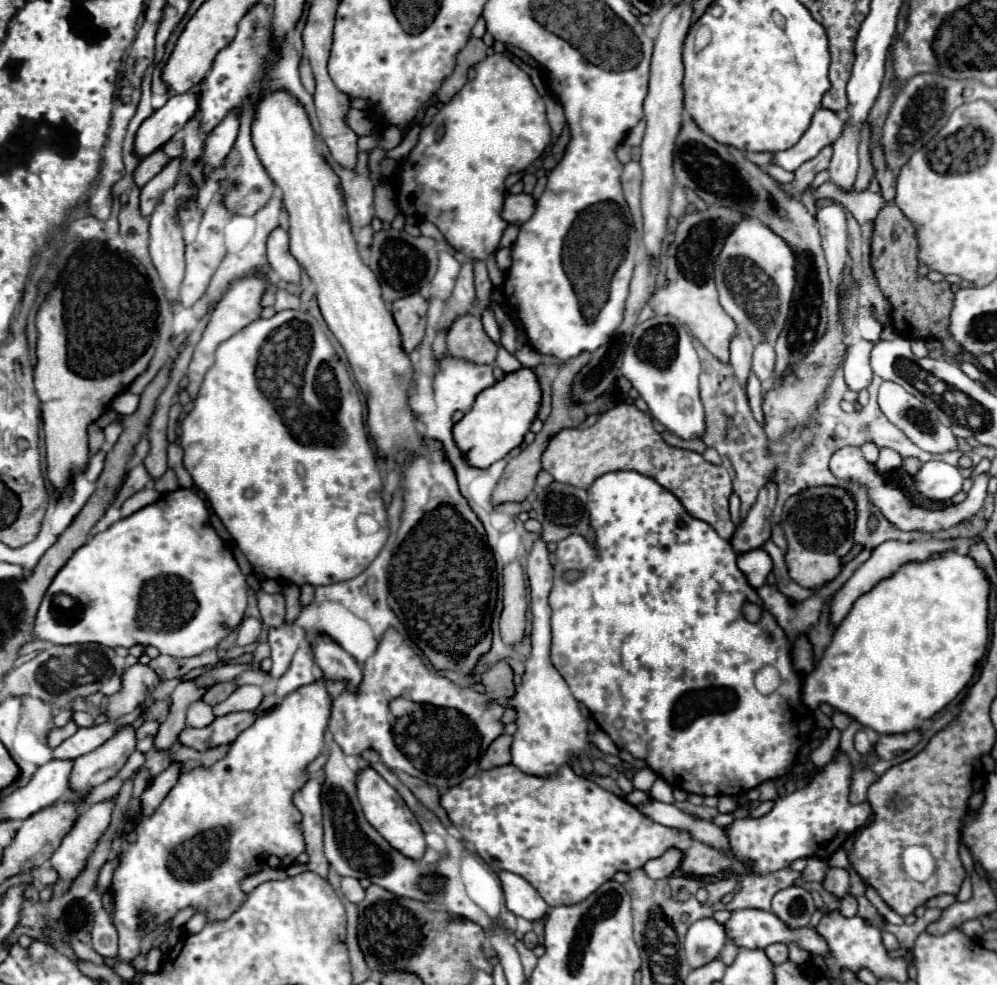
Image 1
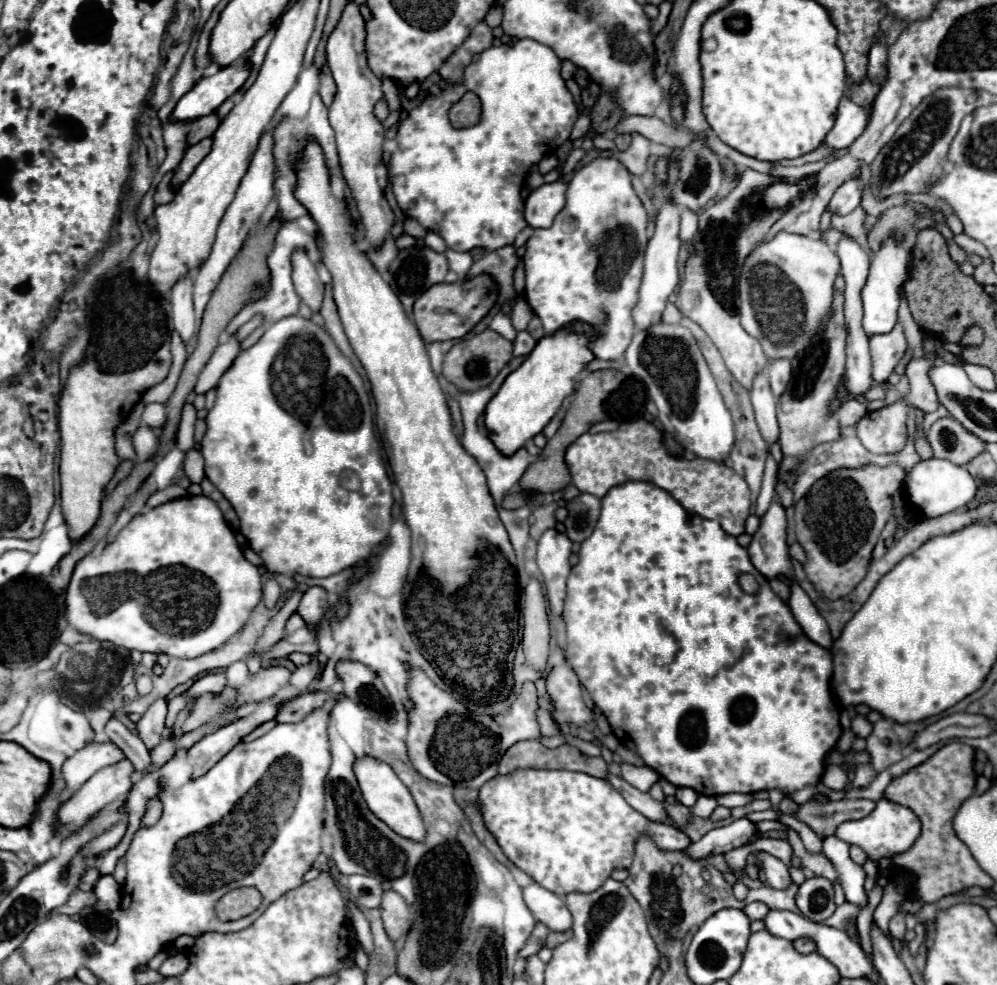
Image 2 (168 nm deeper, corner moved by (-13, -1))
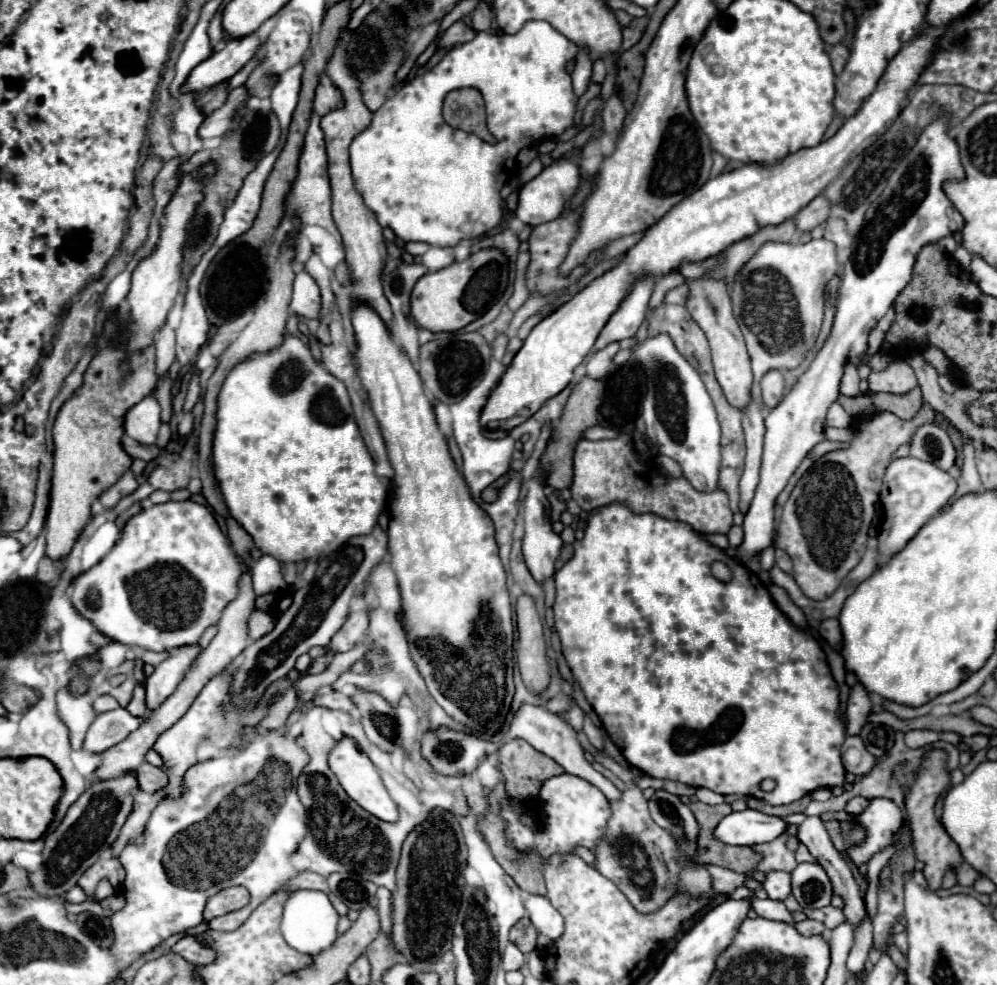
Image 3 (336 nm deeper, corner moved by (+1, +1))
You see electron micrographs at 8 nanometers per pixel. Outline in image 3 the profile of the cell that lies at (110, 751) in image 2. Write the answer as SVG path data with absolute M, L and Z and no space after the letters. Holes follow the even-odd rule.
M116 708L110 712L100 714L84 740L84 748L90 752L104 752L108 748L112 748L114 744L118 744L120 740L124 740L130 732L134 732L144 720L132 716L126 708Z

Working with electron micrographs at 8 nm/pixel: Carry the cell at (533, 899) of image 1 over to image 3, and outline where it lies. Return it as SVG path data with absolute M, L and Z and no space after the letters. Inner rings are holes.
M524 894L524 906L528 912L528 918L536 926L536 930L550 940L558 940L564 930L564 918L558 914L558 910L550 904L546 896L534 896L534 894Z

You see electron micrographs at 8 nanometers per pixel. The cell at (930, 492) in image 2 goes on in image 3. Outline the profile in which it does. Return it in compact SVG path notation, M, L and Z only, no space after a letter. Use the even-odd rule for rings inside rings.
M912 456L892 460L890 466L886 468L880 492L880 500L884 506L884 522L878 534L878 552L882 554L880 564L898 554L898 550L902 550L902 546L906 546L906 542L910 542L910 538L914 538L914 534L918 534L918 530L948 504L954 492L956 480L948 472L934 466L932 462L924 462Z

